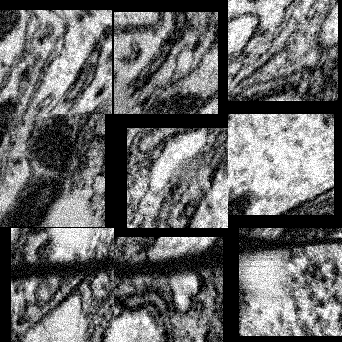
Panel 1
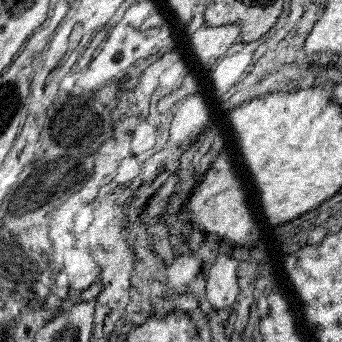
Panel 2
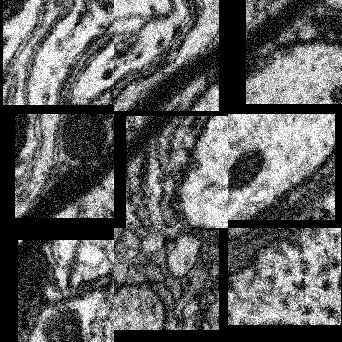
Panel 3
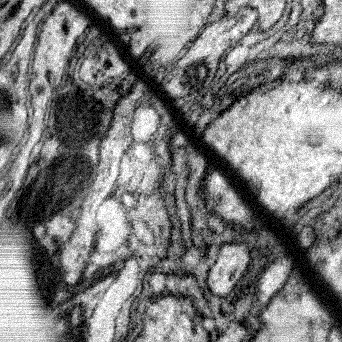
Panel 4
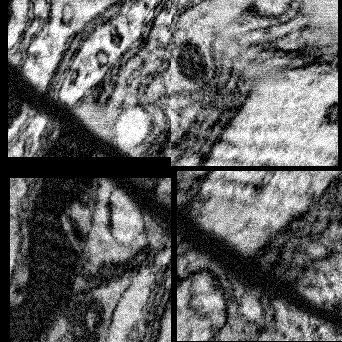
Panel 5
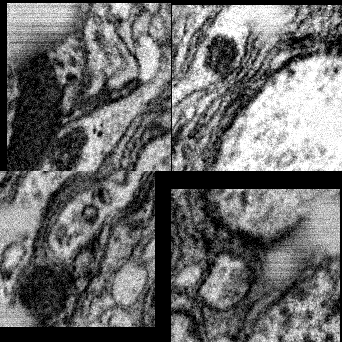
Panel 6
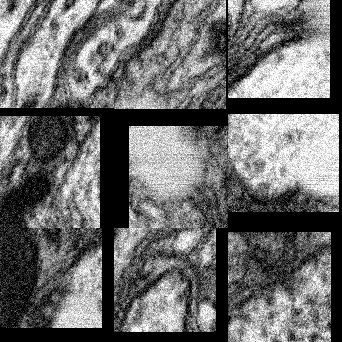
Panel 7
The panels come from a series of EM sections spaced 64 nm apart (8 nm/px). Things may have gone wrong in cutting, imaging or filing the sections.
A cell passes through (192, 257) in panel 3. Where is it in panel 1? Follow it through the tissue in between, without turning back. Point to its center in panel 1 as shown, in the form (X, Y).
(185, 281)

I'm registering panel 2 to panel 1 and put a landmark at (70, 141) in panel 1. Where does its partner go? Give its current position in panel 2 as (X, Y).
(100, 117)

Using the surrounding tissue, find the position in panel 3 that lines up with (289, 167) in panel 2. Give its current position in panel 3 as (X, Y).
(284, 125)

